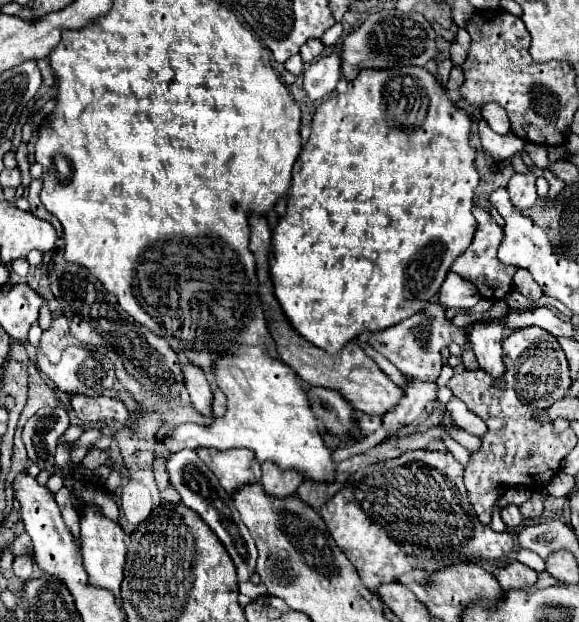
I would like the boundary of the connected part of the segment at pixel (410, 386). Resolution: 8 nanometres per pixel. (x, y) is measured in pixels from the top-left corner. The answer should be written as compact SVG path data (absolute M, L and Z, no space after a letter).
M408 380L408 384L402 388L402 400L398 400L398 404L384 414L382 426L388 428L390 436L396 436L404 426L416 422L416 418L424 412L424 404L436 398L436 388L438 386L432 382Z

